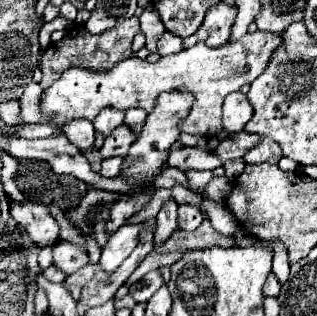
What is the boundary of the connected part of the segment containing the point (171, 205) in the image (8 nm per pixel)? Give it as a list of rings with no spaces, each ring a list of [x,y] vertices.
[[[168,200],[160,214],[158,214],[158,228],[154,232],[154,244],[158,248],[158,244],[162,244],[162,240],[166,240],[166,236],[170,236],[170,232],[176,232],[178,228],[178,222],[176,222],[176,210],[178,210],[178,204],[174,200]]]

